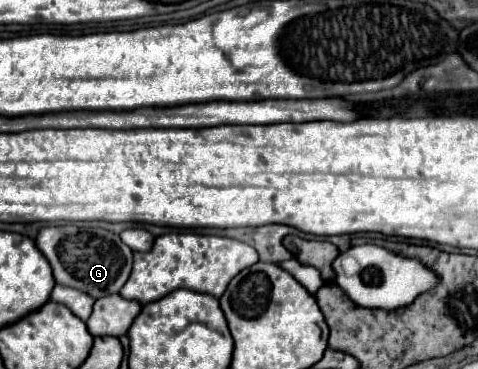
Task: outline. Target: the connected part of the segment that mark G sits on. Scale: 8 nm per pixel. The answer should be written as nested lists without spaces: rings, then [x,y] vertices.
[[[65,223],[43,227],[35,239],[39,251],[51,263],[55,281],[61,285],[71,285],[93,299],[119,293],[131,273],[133,251],[123,245],[117,233],[101,227],[89,227],[85,223]]]

